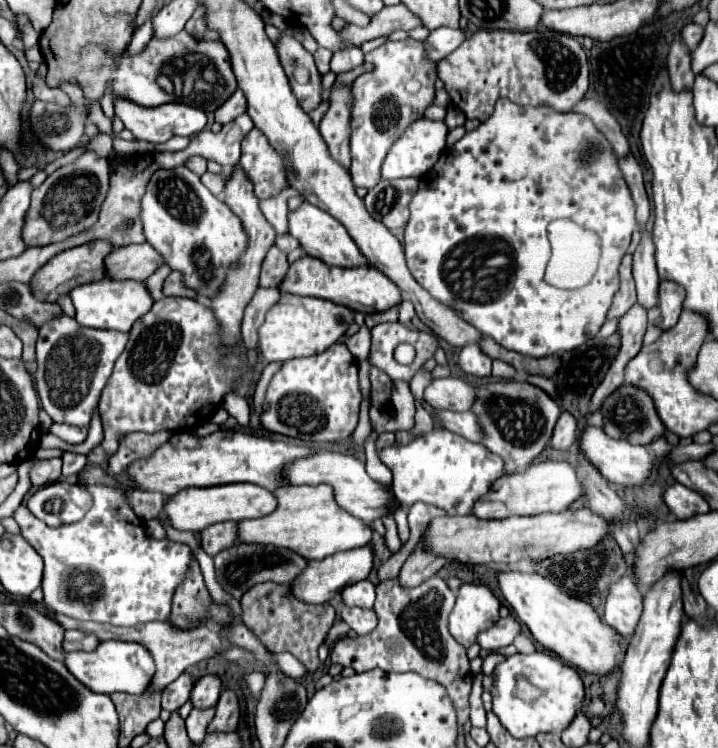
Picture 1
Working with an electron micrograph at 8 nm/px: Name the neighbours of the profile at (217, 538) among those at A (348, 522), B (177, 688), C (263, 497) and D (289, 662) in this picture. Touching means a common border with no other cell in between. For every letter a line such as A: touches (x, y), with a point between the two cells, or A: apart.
A: touches (239, 532)
B: apart
C: touches (217, 523)
D: apart

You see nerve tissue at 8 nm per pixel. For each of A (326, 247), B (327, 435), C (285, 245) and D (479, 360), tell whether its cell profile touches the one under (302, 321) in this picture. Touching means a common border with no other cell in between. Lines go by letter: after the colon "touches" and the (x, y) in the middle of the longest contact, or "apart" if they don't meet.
A: apart
B: touches (311, 355)
C: apart
D: apart

